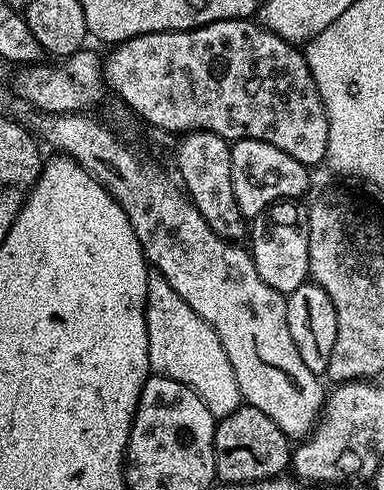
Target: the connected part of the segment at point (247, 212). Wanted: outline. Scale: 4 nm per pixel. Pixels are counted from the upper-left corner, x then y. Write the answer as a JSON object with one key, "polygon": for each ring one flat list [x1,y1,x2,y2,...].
{"polygon":[[241,138,231,143,230,180,234,180,234,198,245,219,251,220,261,214,267,206,285,200,303,199,308,190,309,167,303,166,294,156,274,144,262,140]]}

